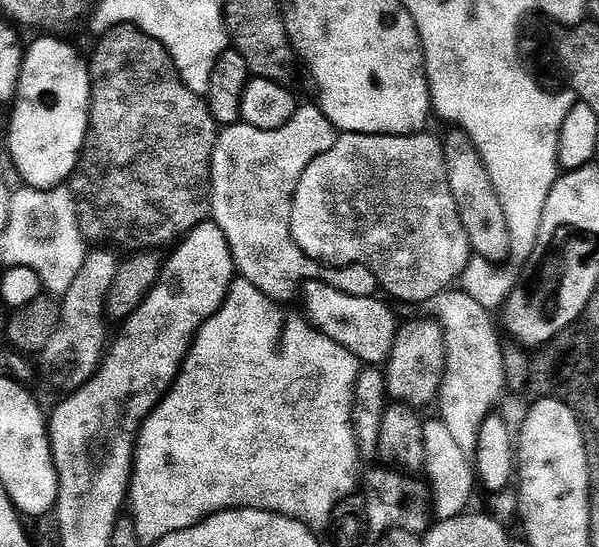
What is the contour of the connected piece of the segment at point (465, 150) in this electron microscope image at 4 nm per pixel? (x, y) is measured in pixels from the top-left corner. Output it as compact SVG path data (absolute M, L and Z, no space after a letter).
M456 127L448 131L450 133L443 137L447 183L451 185L451 195L455 195L455 207L459 207L459 219L463 219L463 231L467 231L469 245L480 260L508 262L510 256L507 215L503 215L503 203L499 203L499 195L495 195L491 175L487 175L487 167L469 136Z

